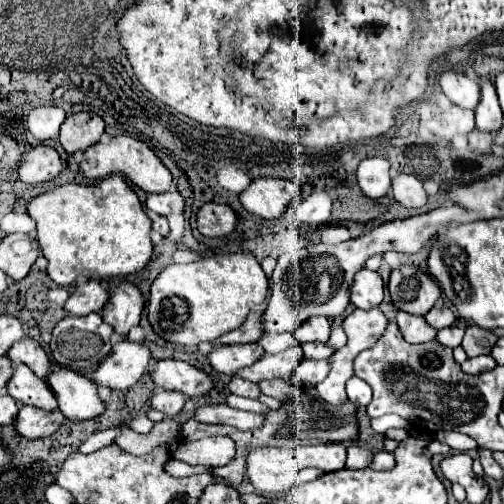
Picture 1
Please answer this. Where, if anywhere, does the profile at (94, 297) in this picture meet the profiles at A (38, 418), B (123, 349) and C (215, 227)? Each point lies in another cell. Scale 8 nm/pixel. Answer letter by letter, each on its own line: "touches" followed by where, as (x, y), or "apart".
A: apart
B: apart
C: apart

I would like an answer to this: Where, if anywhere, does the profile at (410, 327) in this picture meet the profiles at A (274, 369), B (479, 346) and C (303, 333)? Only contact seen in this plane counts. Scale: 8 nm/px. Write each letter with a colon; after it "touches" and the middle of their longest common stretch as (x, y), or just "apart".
A: apart
B: apart
C: apart

